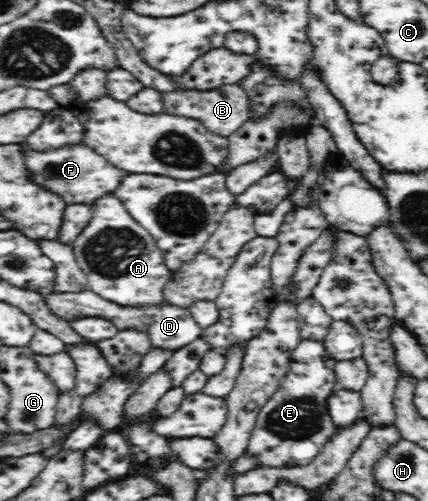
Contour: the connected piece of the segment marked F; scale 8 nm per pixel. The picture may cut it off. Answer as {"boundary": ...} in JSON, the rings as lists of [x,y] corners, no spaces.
{"boundary":[[[26,142],[21,143],[25,150],[25,169],[31,179],[45,190],[58,194],[68,205],[92,204],[106,194],[113,193],[120,185],[121,179],[129,173],[105,161],[105,158],[91,150],[87,145],[65,145],[47,152],[31,149]]]}

